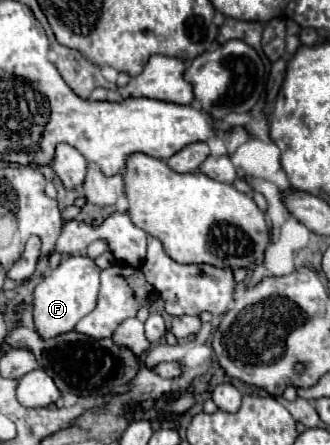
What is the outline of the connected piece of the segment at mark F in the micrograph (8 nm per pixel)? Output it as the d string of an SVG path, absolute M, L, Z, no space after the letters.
M88 255L66 257L34 291L34 323L40 335L62 335L62 331L72 331L76 323L96 307L96 297L100 289L100 267Z

